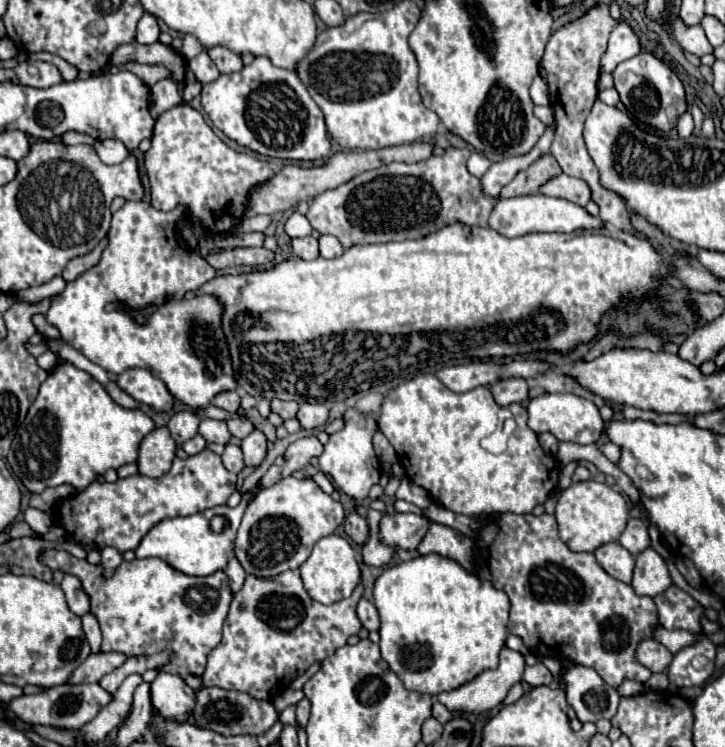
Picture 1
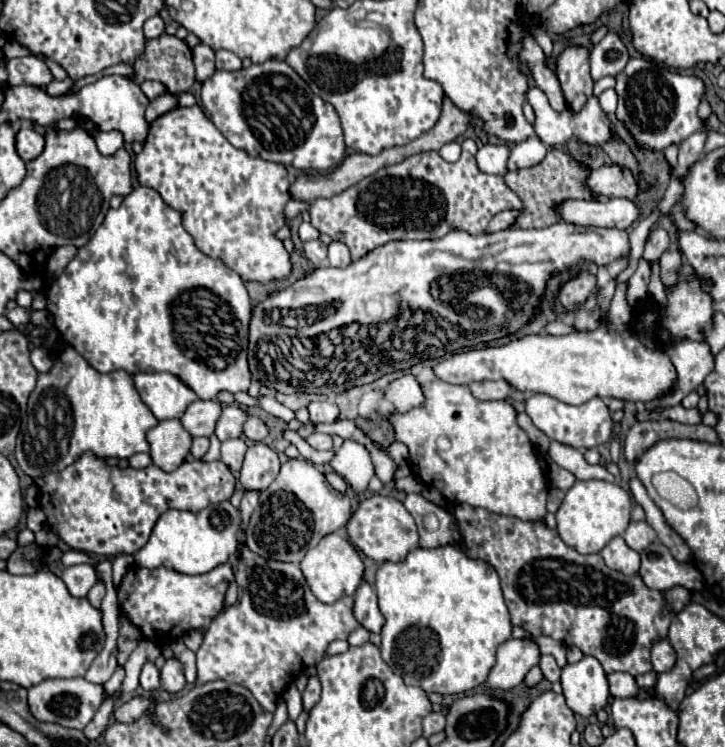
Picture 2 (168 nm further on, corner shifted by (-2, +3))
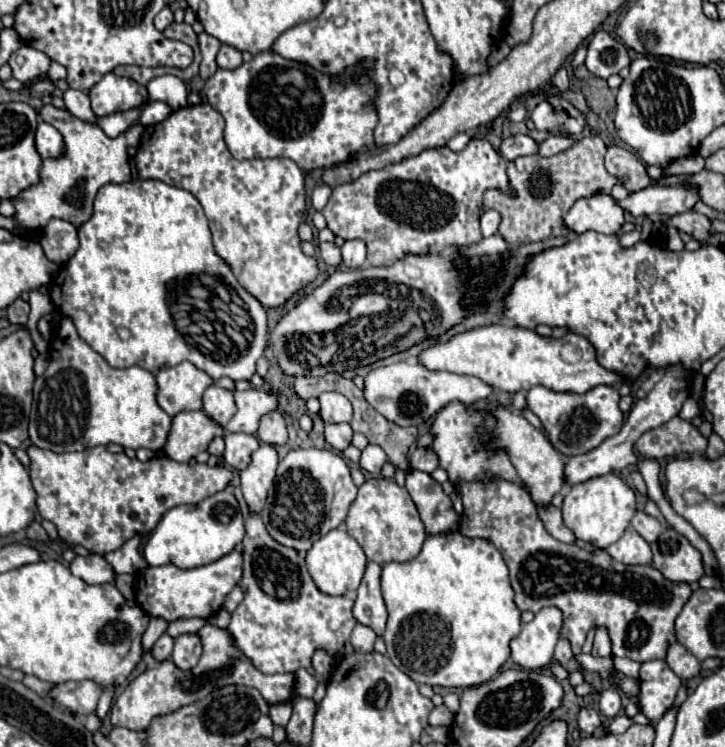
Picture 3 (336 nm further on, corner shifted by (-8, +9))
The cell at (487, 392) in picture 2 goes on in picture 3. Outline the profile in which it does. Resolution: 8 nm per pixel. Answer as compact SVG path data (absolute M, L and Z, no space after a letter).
M399 362L391 366L381 366L371 370L365 376L365 388L363 396L365 400L383 414L389 422L407 428L407 426L423 426L427 424L445 404L449 402L463 402L463 404L475 404L481 400L487 400L491 396L493 388L485 384L483 380L475 376L459 376L451 372L429 372L419 362Z

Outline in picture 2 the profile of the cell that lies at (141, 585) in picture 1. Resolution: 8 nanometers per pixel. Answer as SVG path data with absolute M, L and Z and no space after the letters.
M221 564L207 574L189 576L169 570L165 566L159 568L129 568L117 586L121 614L125 614L139 630L145 640L163 642L165 634L185 634L189 630L205 632L211 620L225 608L225 592L227 580L233 576L231 564Z

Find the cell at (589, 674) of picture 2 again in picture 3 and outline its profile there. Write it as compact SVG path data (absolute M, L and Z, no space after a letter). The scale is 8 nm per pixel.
M597 628L591 654L593 656L611 656L611 640L609 640L609 634L605 632L605 628Z

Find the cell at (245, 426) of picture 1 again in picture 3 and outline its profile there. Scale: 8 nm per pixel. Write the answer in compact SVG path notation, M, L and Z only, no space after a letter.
M269 412L261 418L261 426L257 432L259 440L265 444L275 444L275 446L285 446L289 442L287 438L287 422L281 412Z

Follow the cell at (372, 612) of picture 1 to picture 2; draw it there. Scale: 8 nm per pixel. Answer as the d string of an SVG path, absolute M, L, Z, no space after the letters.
M363 582L355 592L353 614L355 614L357 622L363 628L367 628L369 632L381 632L381 626L383 626L385 618L377 608L377 594L367 582Z

